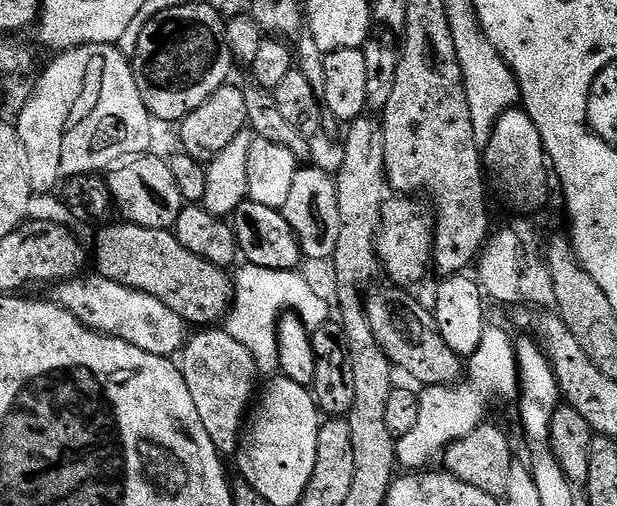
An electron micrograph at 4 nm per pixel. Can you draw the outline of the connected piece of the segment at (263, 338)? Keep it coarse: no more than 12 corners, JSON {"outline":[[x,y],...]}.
{"outline":[[245,264],[231,284],[224,331],[258,373],[279,368],[277,321],[310,330],[329,304],[300,271]]}

